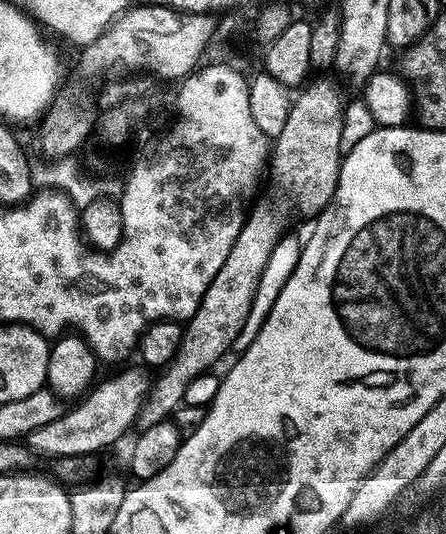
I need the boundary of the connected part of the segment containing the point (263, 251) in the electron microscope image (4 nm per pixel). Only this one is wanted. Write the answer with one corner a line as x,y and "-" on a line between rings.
312,81
292,98
287,123
272,142
271,156
267,162
267,181
273,186
266,191
265,197
258,196
248,210
223,267
219,267
215,279
211,279
211,287
207,287
195,315
184,322
179,351
150,384
149,394
133,421
132,430
136,434
149,431
157,423
168,420
184,402
187,383
191,383
191,379
200,373
210,372
214,368
213,364
229,348
234,348
239,331
251,311
252,299
255,298
255,289
263,269
277,241
287,232
287,227
292,226
289,224
293,216
298,213
301,217
316,219
335,195
343,156
343,100
331,82

